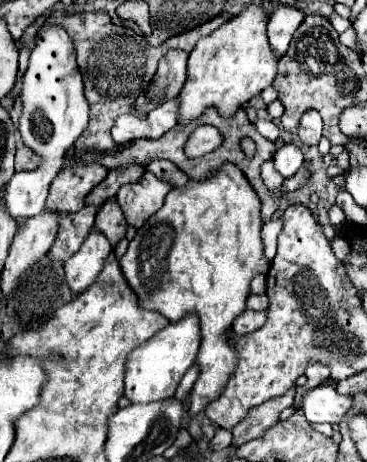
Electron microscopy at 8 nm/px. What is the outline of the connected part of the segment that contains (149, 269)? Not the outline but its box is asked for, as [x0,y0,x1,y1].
[120,164,268,418]

